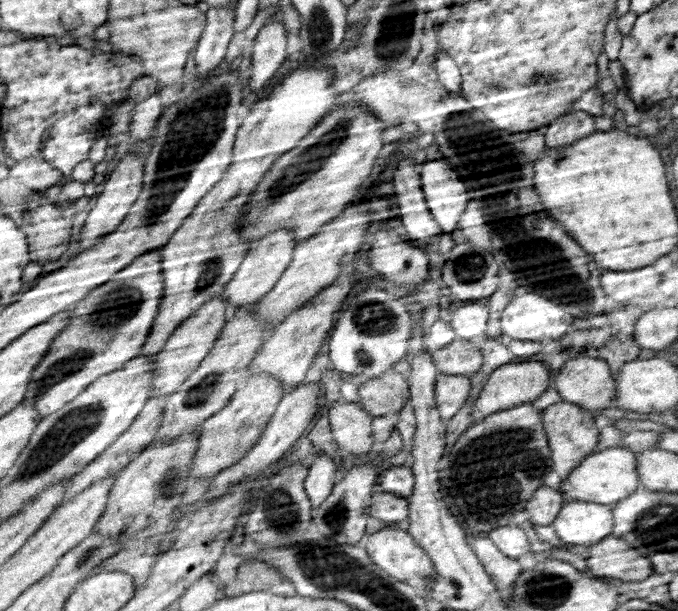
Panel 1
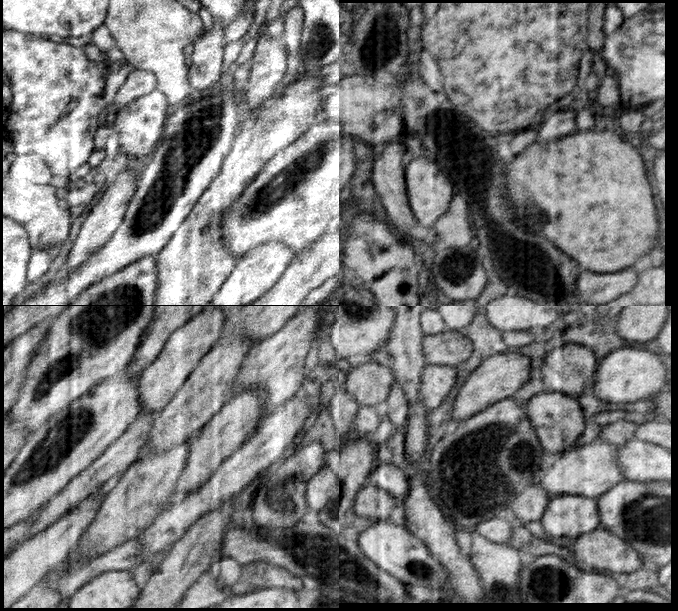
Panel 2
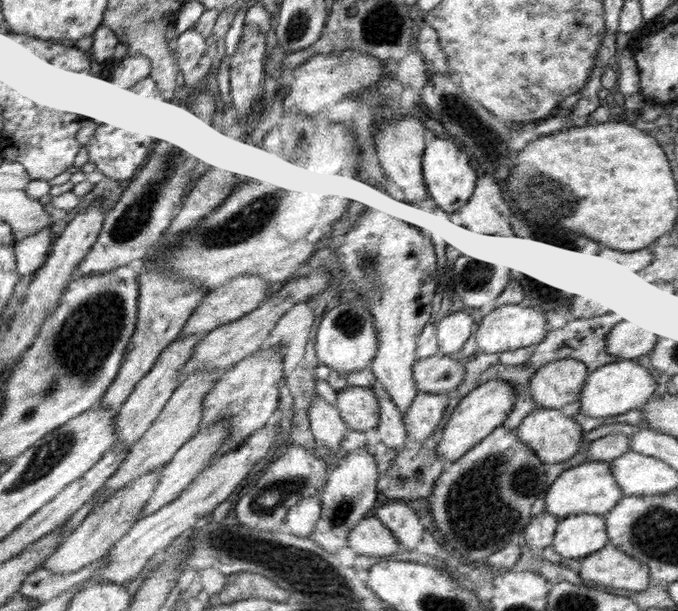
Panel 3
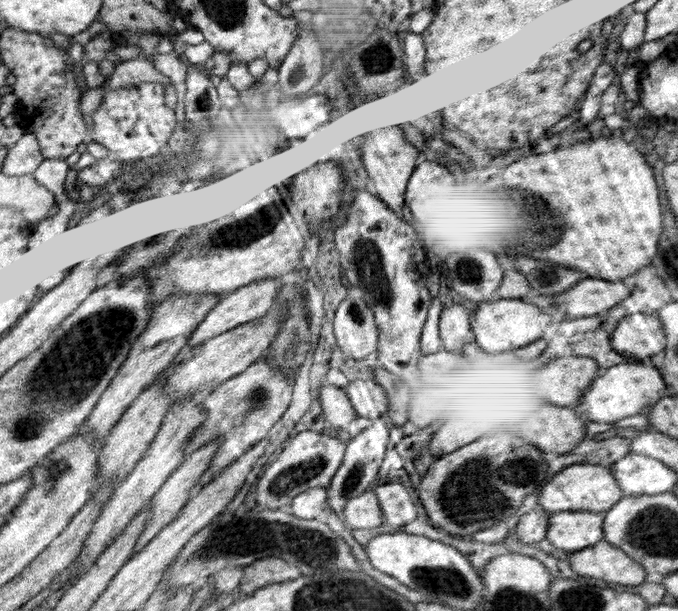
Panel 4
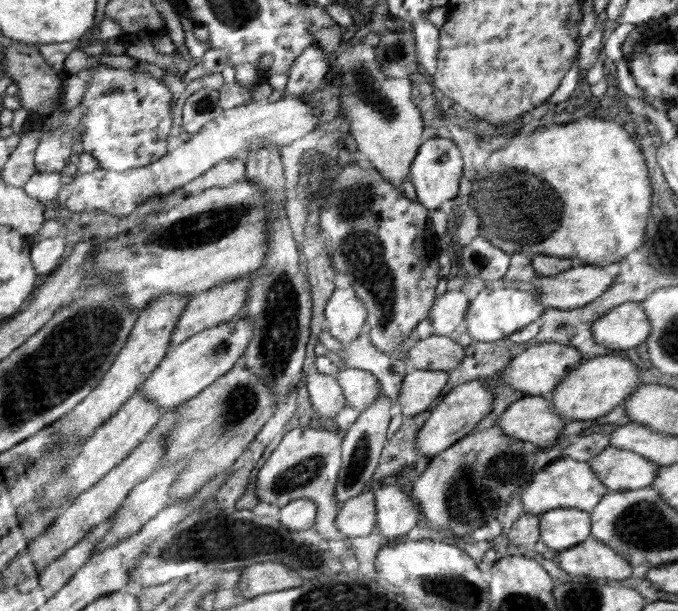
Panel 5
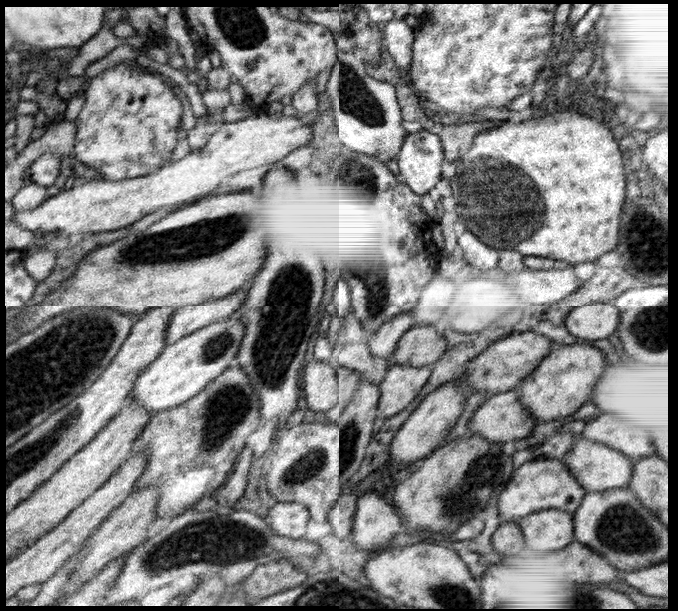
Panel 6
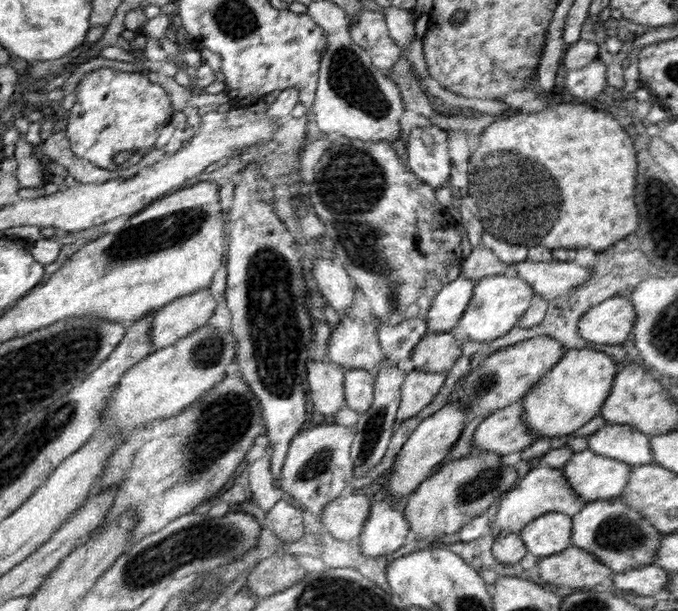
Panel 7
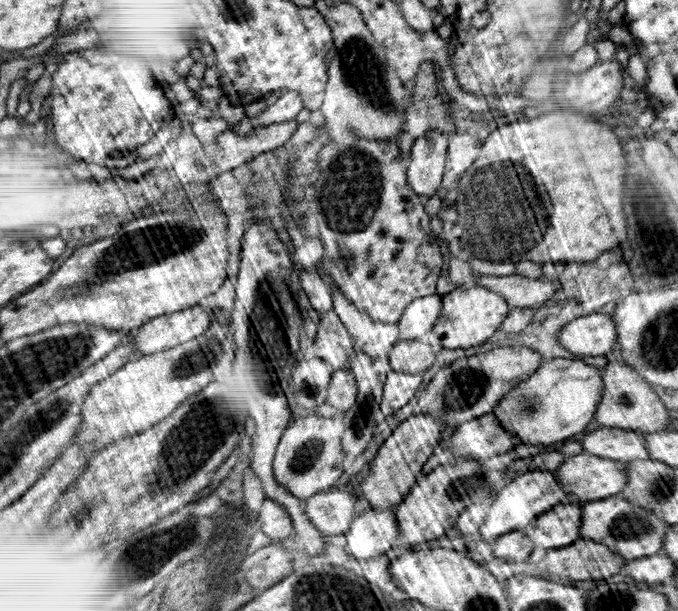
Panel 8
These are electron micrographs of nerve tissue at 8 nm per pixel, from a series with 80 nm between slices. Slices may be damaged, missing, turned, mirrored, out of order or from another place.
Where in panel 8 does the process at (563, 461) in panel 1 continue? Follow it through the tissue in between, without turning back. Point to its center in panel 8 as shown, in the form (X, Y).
(480, 440)

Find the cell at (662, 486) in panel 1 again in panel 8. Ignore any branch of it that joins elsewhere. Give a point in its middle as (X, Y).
(587, 477)

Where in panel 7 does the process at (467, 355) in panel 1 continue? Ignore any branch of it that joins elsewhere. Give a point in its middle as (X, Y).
(436, 352)

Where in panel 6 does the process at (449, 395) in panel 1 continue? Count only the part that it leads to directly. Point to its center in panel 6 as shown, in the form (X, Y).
(401, 386)

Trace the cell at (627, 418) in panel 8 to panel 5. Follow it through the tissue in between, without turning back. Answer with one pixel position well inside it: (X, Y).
(669, 411)

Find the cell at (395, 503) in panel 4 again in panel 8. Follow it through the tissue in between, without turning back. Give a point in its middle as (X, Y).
(373, 532)

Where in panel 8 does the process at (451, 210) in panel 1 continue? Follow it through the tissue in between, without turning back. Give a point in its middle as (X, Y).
(427, 162)

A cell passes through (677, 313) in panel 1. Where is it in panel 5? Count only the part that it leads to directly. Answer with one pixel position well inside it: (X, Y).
(626, 327)

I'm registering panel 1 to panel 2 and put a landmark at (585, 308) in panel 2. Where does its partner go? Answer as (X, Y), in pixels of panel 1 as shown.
(592, 317)

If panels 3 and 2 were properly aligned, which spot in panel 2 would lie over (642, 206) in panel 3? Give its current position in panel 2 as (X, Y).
(614, 221)

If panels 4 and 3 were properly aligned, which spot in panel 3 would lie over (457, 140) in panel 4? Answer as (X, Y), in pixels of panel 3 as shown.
(462, 105)

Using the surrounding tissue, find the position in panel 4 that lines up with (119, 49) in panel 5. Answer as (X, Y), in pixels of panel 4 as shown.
(119, 46)

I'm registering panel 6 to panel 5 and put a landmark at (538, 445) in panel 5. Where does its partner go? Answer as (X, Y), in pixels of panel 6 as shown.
(523, 441)

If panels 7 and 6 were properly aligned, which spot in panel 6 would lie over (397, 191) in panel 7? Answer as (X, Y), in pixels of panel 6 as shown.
(385, 193)

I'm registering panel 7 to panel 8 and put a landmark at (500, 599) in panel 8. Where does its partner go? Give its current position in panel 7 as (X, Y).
(491, 607)

